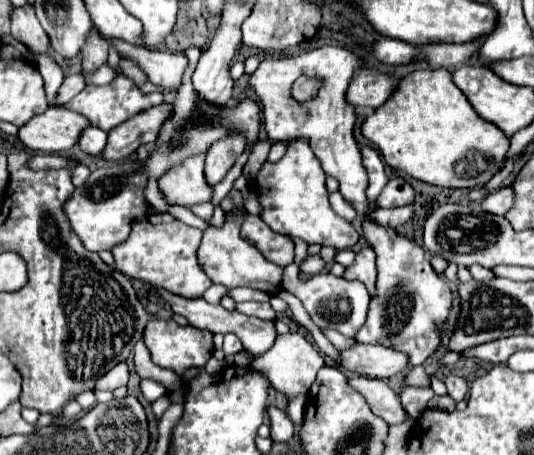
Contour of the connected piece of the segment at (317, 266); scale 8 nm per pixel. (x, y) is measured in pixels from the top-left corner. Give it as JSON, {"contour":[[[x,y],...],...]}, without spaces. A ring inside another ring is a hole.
{"contour":[[[313,254],[313,256],[309,256],[309,258],[305,260],[305,264],[301,266],[301,272],[307,274],[307,276],[313,276],[313,274],[317,274],[317,272],[323,272],[325,268],[327,268],[325,260],[323,260],[319,254]]]}

